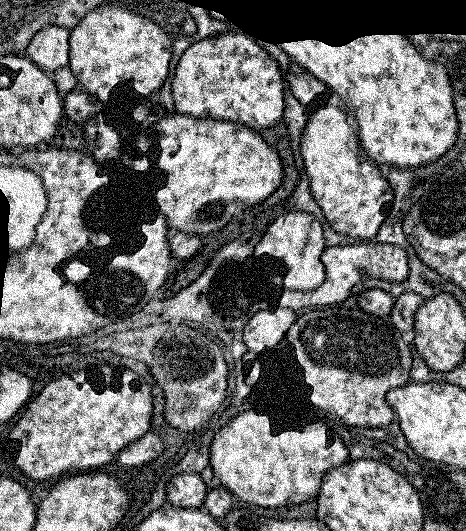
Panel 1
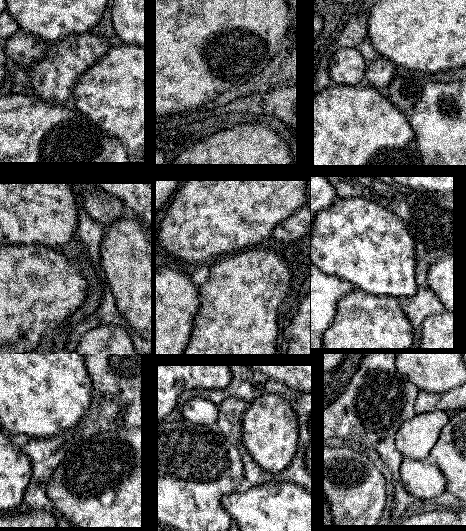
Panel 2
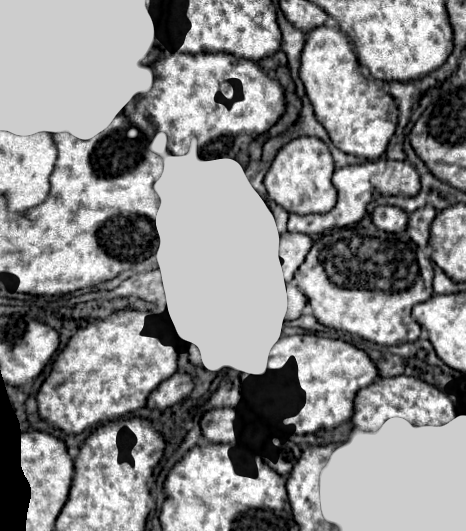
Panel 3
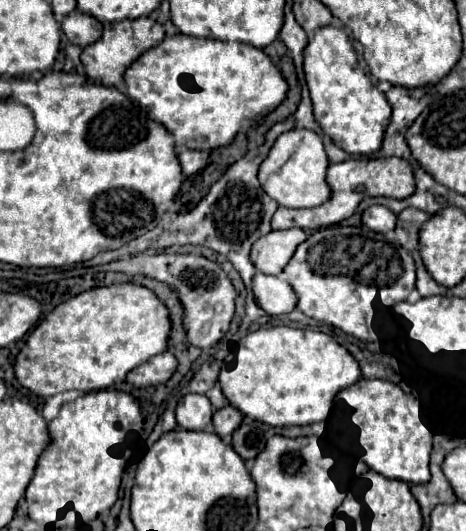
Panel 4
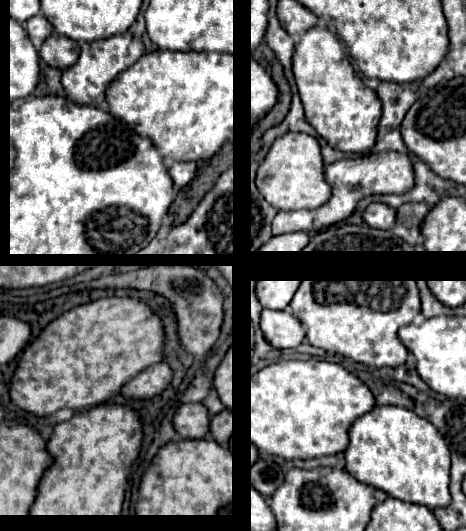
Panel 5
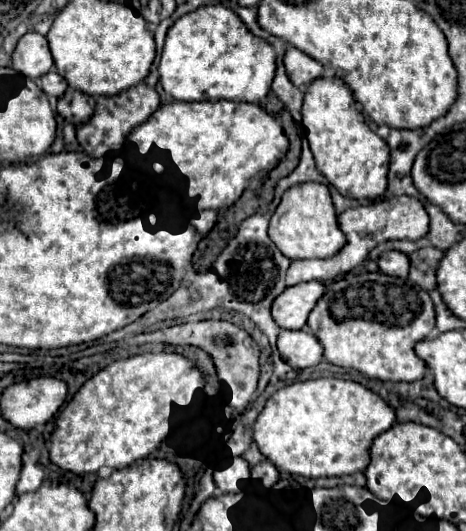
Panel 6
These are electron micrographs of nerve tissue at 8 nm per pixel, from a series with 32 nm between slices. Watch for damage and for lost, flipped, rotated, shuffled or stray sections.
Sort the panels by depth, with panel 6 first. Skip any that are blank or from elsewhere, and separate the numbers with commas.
6, 5, 4, 2, 1, 3

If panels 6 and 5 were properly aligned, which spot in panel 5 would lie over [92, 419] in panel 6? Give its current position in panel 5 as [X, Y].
[56, 360]

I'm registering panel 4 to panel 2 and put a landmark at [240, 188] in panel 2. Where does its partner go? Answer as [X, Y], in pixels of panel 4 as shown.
[97, 330]

